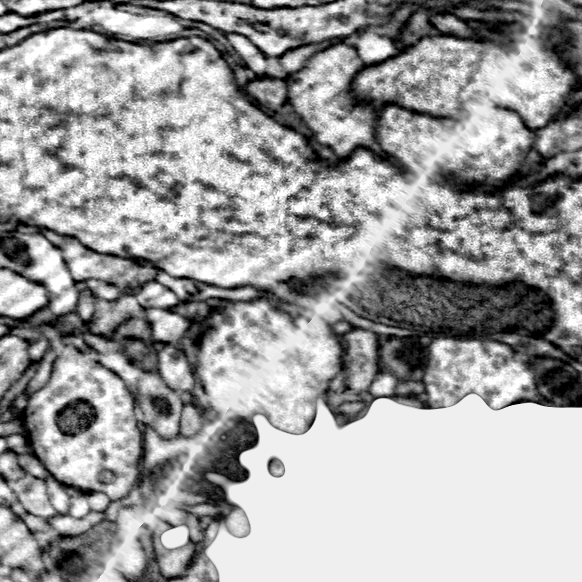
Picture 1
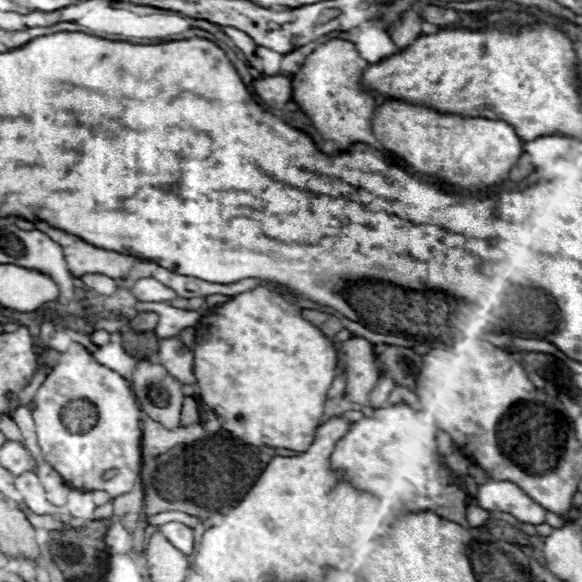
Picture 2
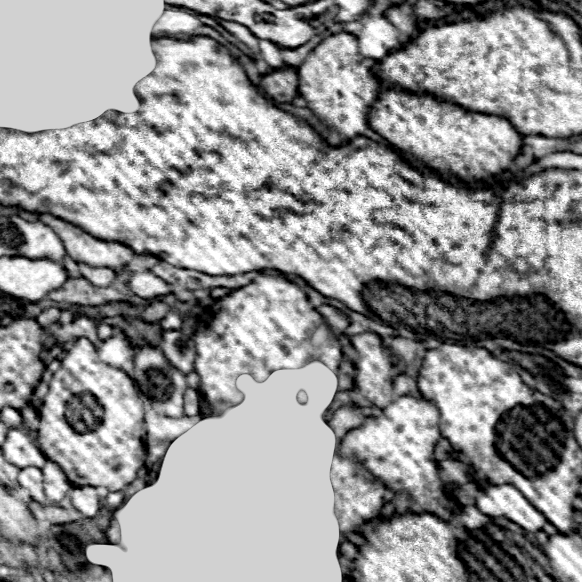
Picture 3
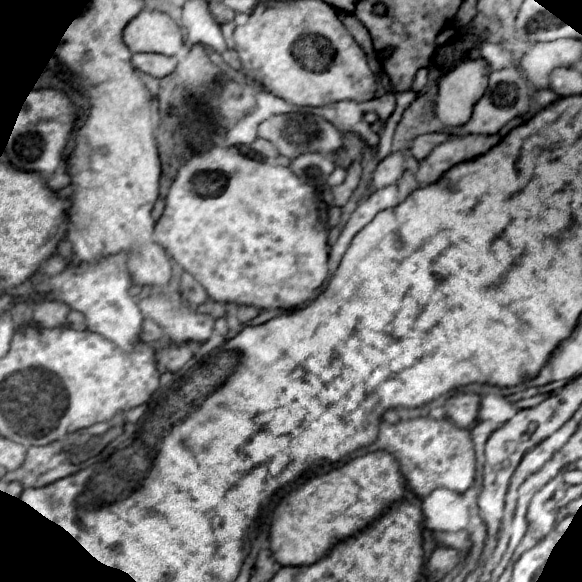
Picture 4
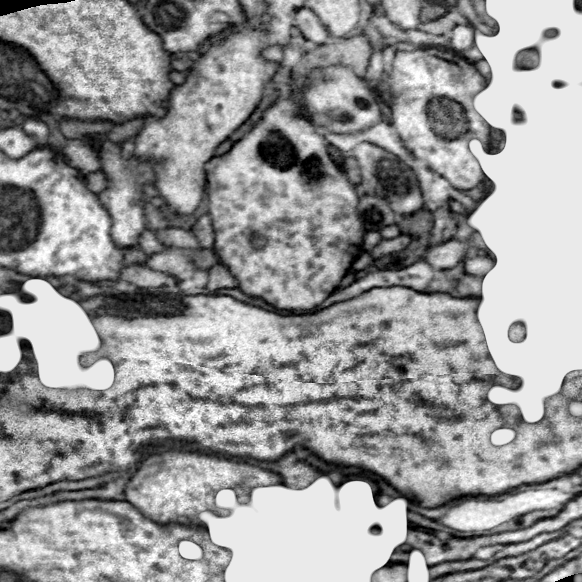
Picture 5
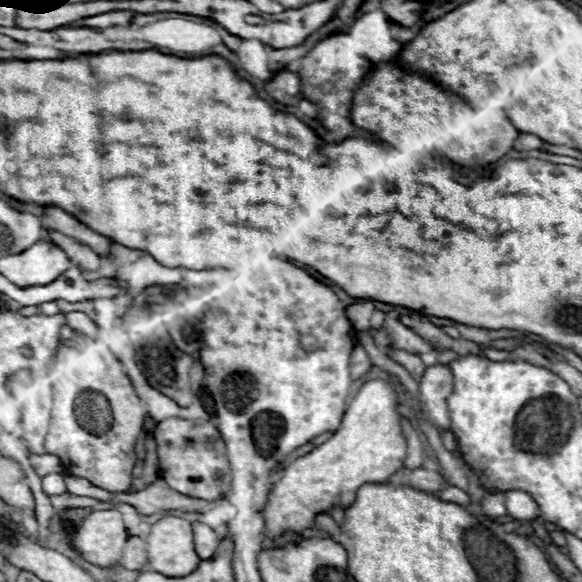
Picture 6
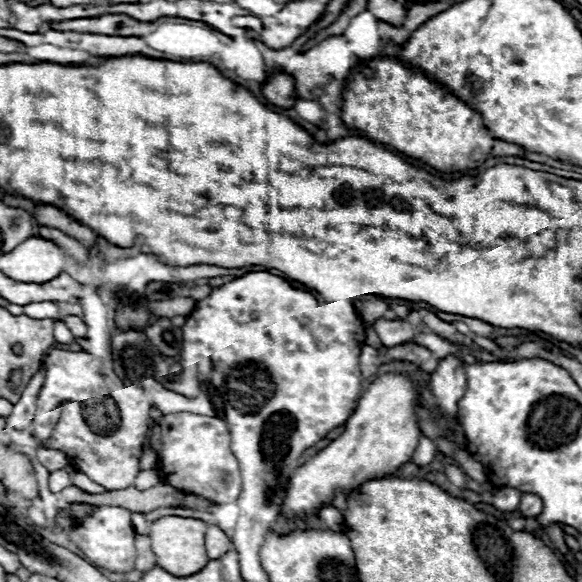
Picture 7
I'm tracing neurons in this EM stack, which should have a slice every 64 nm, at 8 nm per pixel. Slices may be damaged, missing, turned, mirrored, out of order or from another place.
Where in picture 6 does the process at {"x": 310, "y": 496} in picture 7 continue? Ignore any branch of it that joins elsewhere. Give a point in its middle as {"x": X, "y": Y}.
{"x": 371, "y": 445}

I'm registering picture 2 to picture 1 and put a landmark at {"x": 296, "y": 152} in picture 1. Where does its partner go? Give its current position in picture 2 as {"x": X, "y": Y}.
{"x": 298, "y": 151}

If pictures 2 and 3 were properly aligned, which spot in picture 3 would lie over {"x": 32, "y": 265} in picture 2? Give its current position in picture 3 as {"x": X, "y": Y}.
{"x": 35, "y": 260}

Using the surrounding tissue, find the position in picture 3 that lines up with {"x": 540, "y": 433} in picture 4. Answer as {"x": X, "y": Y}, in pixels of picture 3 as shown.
{"x": 259, "y": 6}

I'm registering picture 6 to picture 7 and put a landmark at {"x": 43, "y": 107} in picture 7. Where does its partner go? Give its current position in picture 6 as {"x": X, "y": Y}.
{"x": 51, "y": 106}

